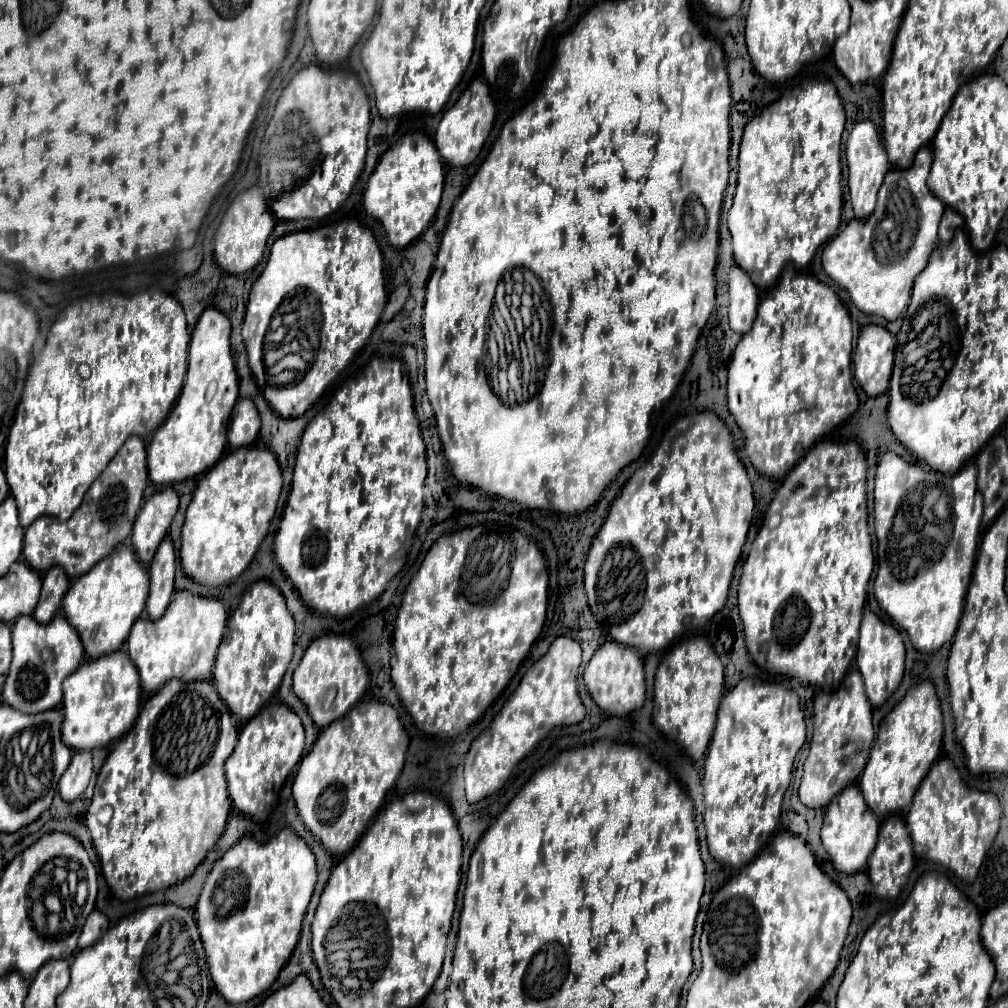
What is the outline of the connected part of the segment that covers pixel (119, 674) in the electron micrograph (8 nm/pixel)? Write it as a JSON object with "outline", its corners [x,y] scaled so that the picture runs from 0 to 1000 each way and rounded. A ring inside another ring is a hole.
{"outline":[[[117,645],[109,651],[83,657],[63,675],[63,718],[62,734],[75,744],[93,744],[121,732],[133,718],[139,702],[137,665],[125,647]],[[103,679],[111,681],[111,692],[103,692]]]}

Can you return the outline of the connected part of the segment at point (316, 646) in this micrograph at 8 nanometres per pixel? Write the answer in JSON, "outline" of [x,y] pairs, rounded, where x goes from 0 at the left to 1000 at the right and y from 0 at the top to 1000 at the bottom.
{"outline":[[[319,629],[312,633],[292,665],[292,687],[306,700],[312,718],[317,722],[339,712],[357,694],[365,677],[367,667],[359,655],[357,641],[339,629]]]}

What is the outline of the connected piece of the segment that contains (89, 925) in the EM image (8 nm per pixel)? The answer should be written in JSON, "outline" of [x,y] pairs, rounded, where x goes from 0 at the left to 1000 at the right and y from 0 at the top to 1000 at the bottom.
{"outline":[[[93,903],[89,905],[83,921],[81,921],[81,927],[79,927],[79,933],[77,933],[77,938],[79,940],[85,940],[85,938],[91,938],[99,929],[101,925],[107,921],[107,911],[99,905],[99,903]]]}

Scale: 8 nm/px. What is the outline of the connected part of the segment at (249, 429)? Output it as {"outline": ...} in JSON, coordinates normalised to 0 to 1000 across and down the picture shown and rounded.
{"outline":[[[238,395],[230,409],[230,419],[226,427],[226,442],[240,444],[252,440],[258,427],[258,411],[248,395]]]}

